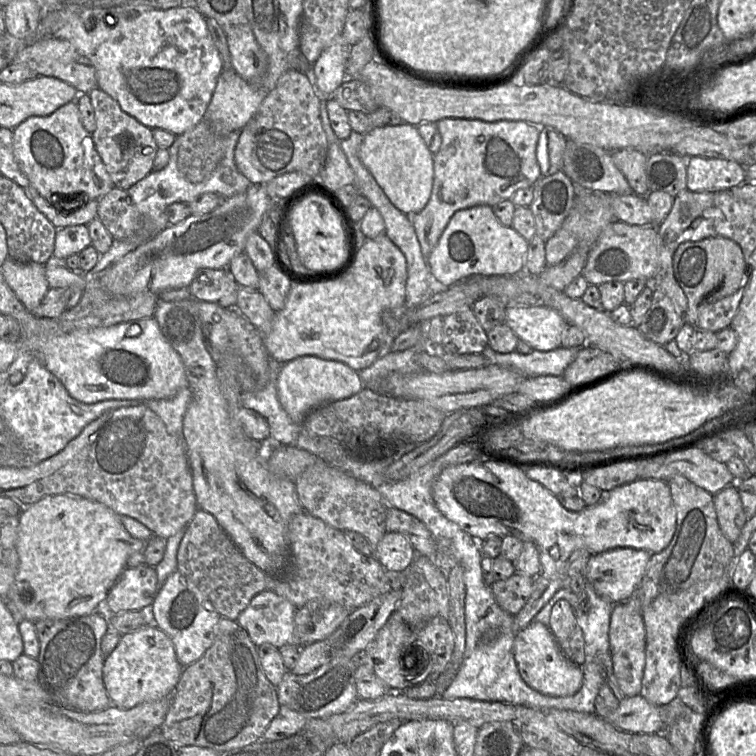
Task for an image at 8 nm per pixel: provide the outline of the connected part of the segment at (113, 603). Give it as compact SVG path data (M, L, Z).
M126 567L107 595L110 610L114 614L149 610L157 594L157 582L155 567Z

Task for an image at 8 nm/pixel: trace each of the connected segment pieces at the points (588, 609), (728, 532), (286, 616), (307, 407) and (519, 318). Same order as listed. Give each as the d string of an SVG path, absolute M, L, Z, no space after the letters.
M585 578L585 589L583 594L577 595L567 587L561 588L538 612L538 614L534 618L534 621L540 622L549 628L552 608L556 604L556 602L561 599L567 600L575 611L578 624L583 631L585 641L585 657L589 654L593 655L594 657L598 655L598 663L602 663L603 668L603 660L606 660L605 656L607 655L607 652L610 652L608 634L613 604L599 596L594 590L594 587L591 582Z
M729 485L716 493L714 504L721 531L730 542L734 543L748 520L737 486Z
M271 590L256 595L250 604L241 612L237 622L246 630L252 642L258 647L271 644L277 649L287 644L296 645L294 616L297 607Z
M303 355L283 364L277 378L278 399L290 418L298 425L303 425L305 417L313 409L351 397L364 388L359 372L341 361Z
M509 306L506 309L505 323L519 339L527 342L534 350L551 351L561 347L562 332L566 320L556 310L547 306Z

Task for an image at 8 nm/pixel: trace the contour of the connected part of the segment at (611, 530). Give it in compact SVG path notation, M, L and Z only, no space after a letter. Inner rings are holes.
M482 458L444 468L434 482L433 498L446 518L458 524L477 541L484 541L490 536L514 536L523 542L534 542L540 553L541 574L545 576L556 575L571 553L580 548L588 550L592 555L618 547L646 550L651 554L661 552L671 542L677 522L671 489L664 480L637 479L603 492L602 500L596 505L572 512L561 505L556 495L539 482L528 478L524 469Z

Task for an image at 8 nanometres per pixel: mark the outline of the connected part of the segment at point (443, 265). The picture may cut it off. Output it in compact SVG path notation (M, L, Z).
M478 205L454 213L427 263L433 277L444 286L473 275L514 275L526 264L528 244L514 228L499 222L491 206Z

